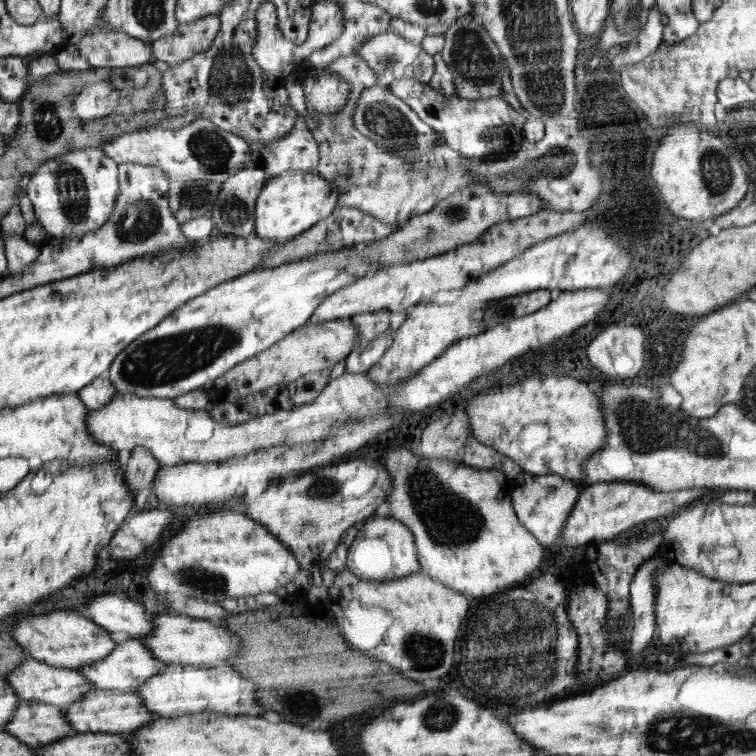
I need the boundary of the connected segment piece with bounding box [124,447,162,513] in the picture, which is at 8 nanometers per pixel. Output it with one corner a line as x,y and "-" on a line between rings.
136,447
136,449
132,449
132,452
127,453
124,463
125,478
135,498
135,506
131,513
143,510
142,506
152,496
154,486
150,486
150,484
155,480
156,474
159,472
158,468
161,467
160,461
146,447

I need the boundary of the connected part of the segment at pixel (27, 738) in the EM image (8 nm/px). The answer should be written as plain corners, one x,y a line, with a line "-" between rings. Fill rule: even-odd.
22,702
13,718
3,731
30,748
48,746
75,733
75,728
63,718
63,710
56,706

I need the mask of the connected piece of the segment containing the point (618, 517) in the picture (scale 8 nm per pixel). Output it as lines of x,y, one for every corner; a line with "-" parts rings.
598,482
588,485
579,493
574,509
570,511
570,515
562,525
560,542
564,546
582,548
592,543
614,540
620,532
628,530
639,522
676,514
708,491
712,490
694,488
694,490
672,490
660,493
636,482

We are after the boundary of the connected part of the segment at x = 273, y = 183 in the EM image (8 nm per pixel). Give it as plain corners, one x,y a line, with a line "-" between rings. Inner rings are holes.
318,169
281,173
280,176
272,177
272,180
268,181
256,201
255,234
266,240
290,242
329,218
338,206
339,191
330,185
327,178
318,173

